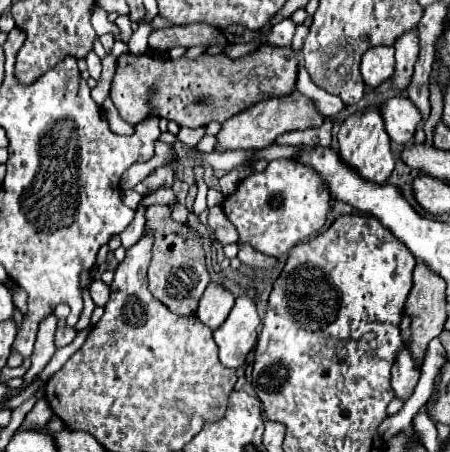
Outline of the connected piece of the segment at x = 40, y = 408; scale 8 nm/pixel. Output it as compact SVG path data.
M41 398L41 400L31 408L31 412L27 414L27 418L25 418L25 422L23 422L23 426L21 426L19 430L29 430L29 426L45 426L45 424L51 420L51 416L53 416L53 412L51 412L47 400Z

